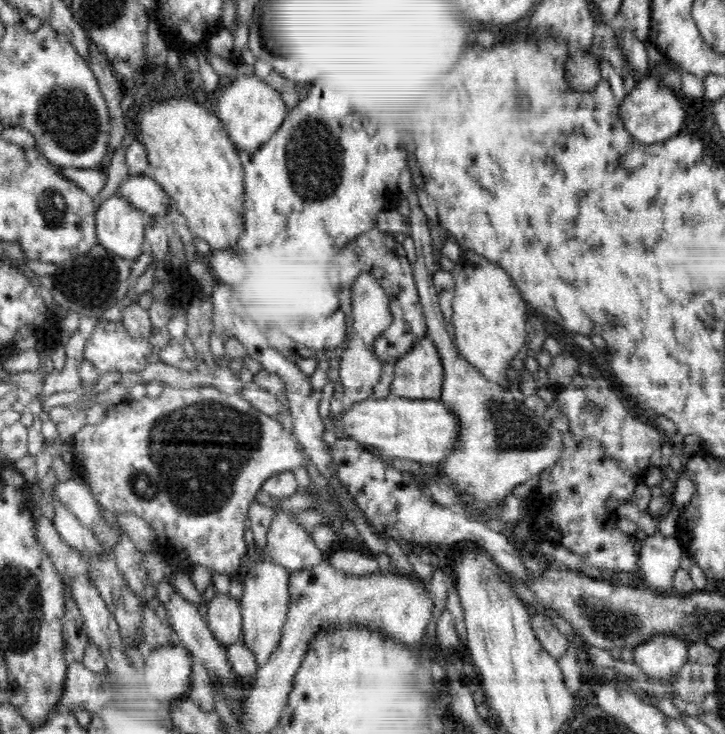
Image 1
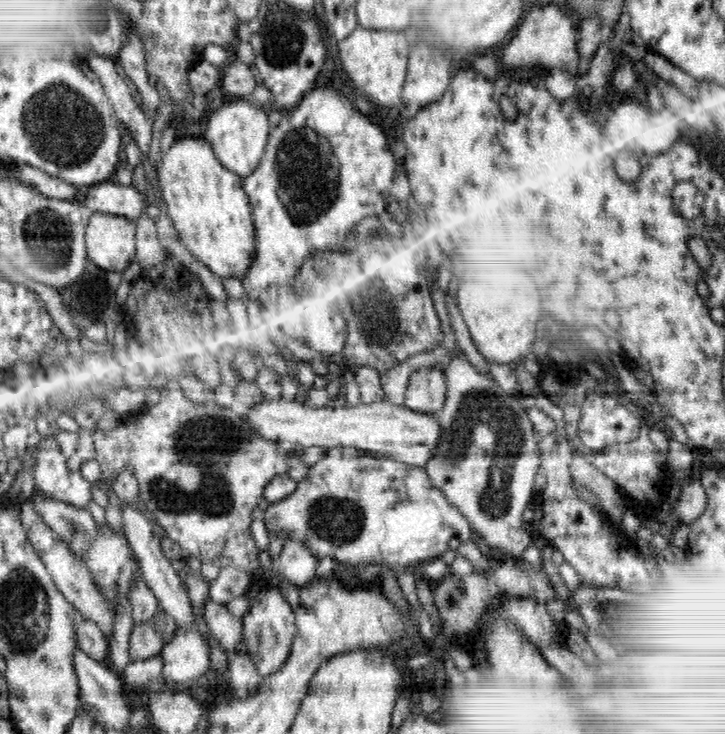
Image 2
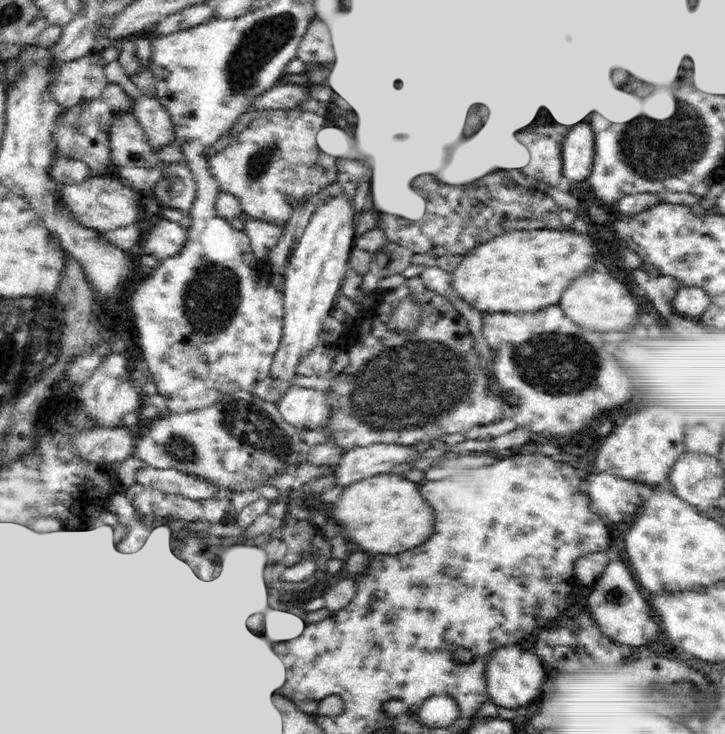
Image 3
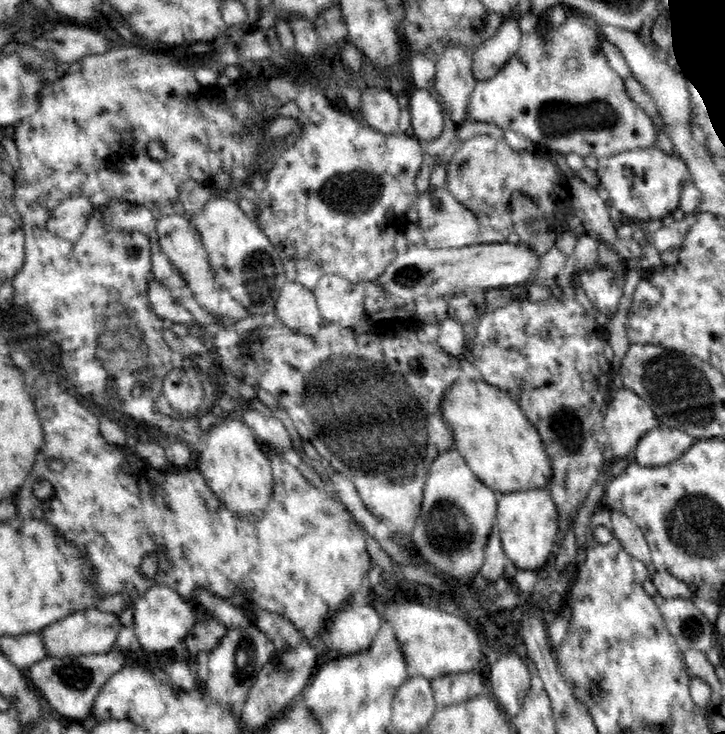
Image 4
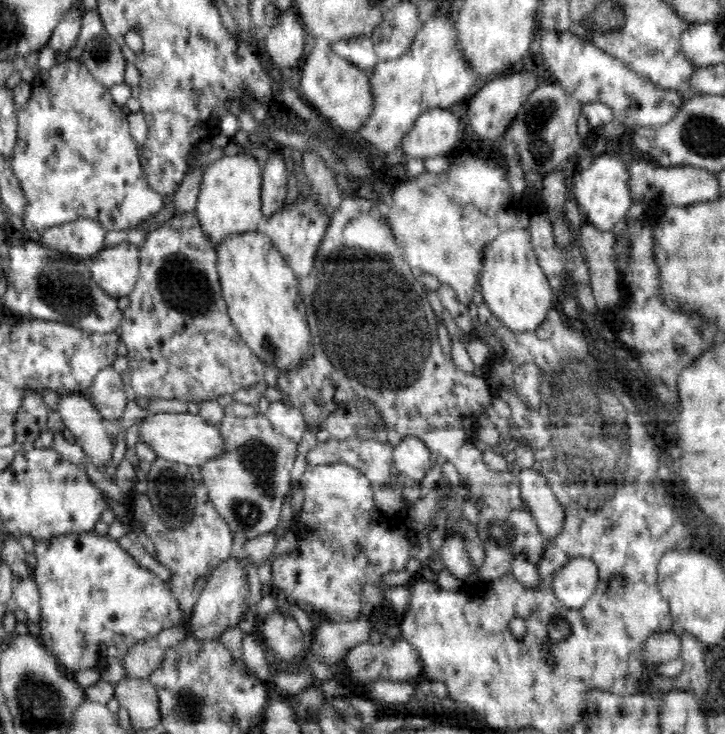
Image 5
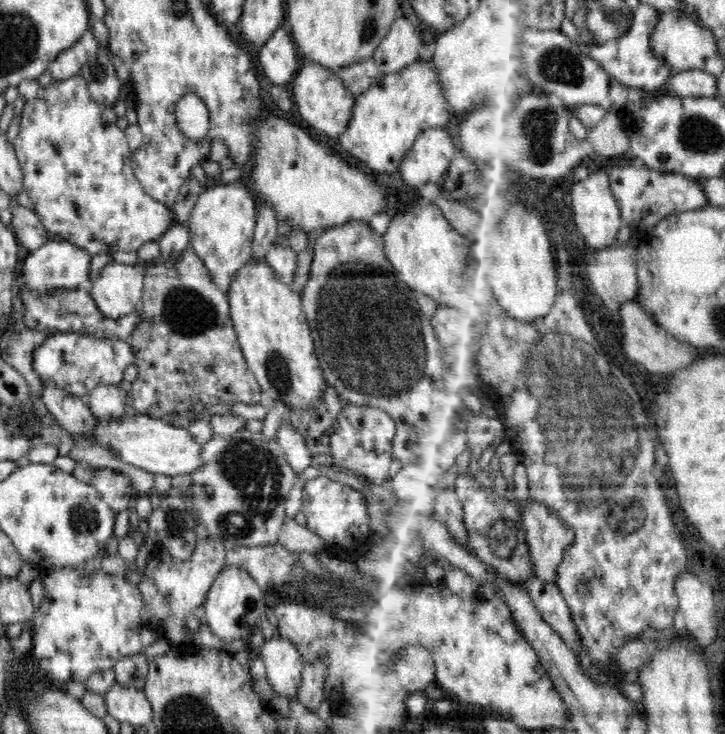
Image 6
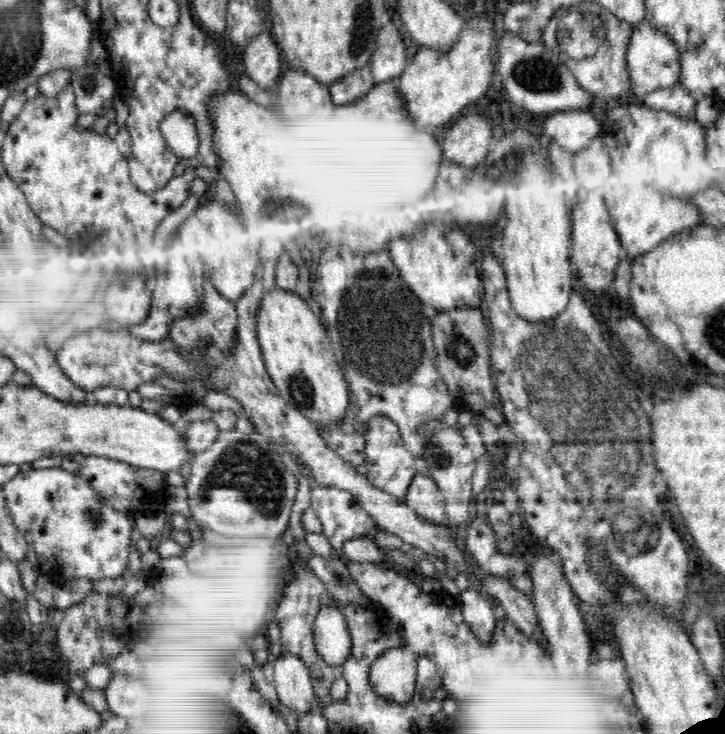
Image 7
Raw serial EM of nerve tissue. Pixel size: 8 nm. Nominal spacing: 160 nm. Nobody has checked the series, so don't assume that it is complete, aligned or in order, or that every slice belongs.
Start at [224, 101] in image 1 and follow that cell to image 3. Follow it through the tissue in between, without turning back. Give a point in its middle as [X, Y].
[597, 302]

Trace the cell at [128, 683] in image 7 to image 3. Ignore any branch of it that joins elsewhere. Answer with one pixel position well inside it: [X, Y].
[84, 79]

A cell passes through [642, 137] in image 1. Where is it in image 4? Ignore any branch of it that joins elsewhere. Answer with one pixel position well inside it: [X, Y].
[161, 619]

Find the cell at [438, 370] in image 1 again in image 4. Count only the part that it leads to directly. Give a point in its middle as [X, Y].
[296, 309]

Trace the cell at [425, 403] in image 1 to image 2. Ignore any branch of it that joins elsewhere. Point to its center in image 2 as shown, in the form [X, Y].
[390, 430]

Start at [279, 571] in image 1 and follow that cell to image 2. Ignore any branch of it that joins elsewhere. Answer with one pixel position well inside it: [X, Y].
[269, 627]

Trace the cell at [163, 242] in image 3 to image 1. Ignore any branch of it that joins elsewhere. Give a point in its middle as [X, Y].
[289, 545]

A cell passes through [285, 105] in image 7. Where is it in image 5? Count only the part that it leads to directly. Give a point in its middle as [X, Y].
[338, 89]

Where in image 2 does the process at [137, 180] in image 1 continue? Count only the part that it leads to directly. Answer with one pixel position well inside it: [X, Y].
[112, 197]

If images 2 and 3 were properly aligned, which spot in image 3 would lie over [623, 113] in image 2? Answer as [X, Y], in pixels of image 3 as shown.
[551, 688]

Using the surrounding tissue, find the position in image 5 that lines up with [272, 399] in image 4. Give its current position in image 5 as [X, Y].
[458, 357]

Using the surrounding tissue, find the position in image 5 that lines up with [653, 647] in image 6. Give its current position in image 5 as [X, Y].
[652, 653]

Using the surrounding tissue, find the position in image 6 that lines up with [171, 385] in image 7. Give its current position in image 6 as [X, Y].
[160, 392]

